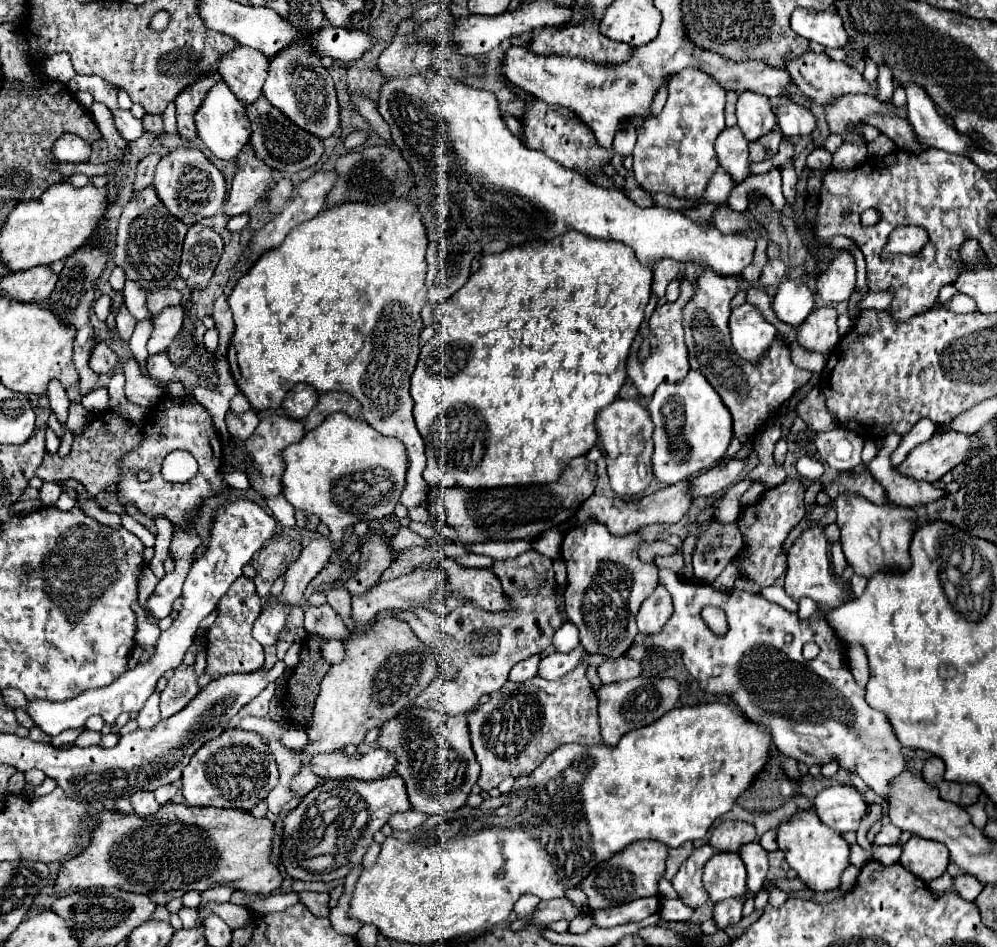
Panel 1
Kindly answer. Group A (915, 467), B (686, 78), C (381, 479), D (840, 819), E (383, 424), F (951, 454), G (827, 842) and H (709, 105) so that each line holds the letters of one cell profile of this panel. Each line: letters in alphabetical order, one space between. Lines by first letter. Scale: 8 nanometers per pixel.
A F
B H
C
D
E
G

